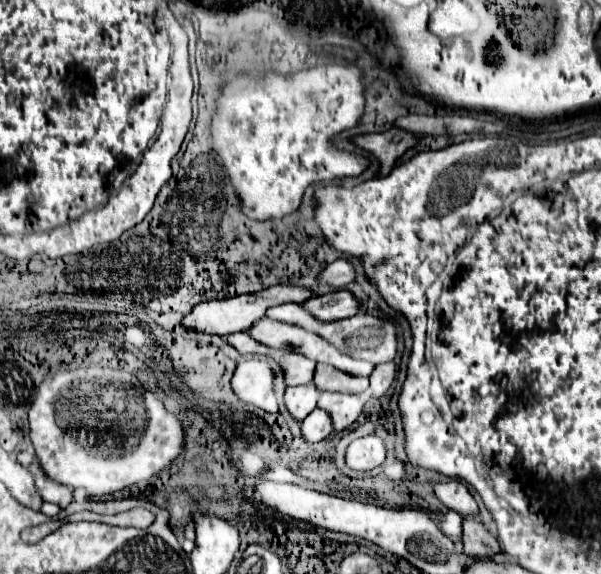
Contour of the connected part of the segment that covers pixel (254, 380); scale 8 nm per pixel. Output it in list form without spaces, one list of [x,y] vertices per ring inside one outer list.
[[[259,356],[245,358],[237,364],[237,370],[233,374],[233,390],[237,396],[245,402],[251,402],[259,406],[265,412],[277,412],[279,404],[273,392],[273,382],[275,382],[275,372],[269,366],[267,360]]]

